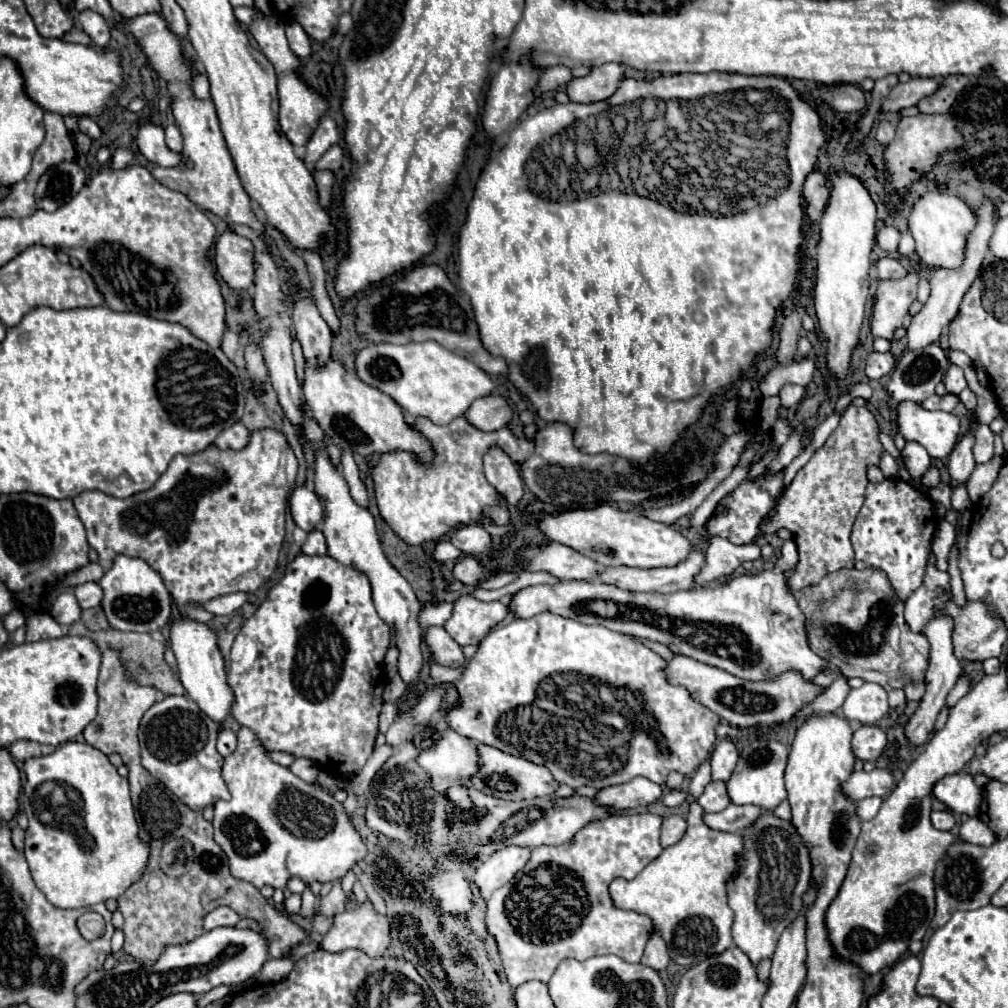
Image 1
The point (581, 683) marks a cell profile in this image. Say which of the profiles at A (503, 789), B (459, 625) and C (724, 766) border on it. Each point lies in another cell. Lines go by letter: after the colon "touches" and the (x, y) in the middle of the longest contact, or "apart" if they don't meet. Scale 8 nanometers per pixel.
A: touches (522, 757)
B: touches (485, 635)
C: touches (713, 748)

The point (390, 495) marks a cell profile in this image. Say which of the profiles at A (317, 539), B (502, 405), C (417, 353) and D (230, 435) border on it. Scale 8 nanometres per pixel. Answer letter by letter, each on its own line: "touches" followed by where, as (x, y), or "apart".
A: apart
B: touches (481, 429)
C: touches (437, 423)
D: apart

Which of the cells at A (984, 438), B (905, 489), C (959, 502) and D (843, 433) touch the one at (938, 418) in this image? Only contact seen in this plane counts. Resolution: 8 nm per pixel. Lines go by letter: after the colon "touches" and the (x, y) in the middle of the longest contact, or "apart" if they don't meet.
A: apart
B: apart
C: apart
D: apart

